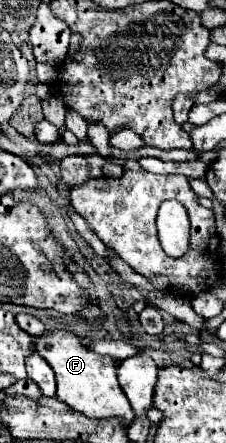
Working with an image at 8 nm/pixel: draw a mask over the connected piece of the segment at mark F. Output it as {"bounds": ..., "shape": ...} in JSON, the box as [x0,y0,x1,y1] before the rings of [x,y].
{"bounds":[35,327,133,425],"shape":[[[53,327],[45,329],[39,337],[35,337],[35,351],[51,365],[57,377],[57,395],[63,403],[73,407],[75,411],[91,417],[91,419],[107,419],[121,417],[127,425],[133,421],[131,405],[123,395],[117,383],[117,359],[111,355],[99,355],[89,349],[87,339],[79,337],[67,329]]]}

